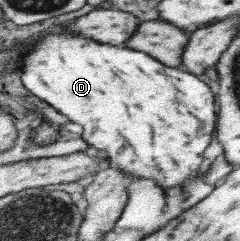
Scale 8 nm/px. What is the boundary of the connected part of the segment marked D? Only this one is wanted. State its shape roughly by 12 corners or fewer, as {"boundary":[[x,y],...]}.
{"boundary":[[57,29],[22,85],[110,167],[181,188],[217,122],[199,76]]}

